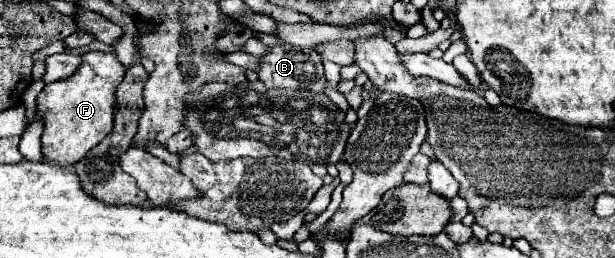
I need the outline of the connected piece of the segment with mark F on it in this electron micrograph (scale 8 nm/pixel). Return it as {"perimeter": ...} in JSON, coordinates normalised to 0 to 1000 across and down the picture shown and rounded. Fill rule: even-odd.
{"perimeter":[[[141,202],[125,279],[106,310],[76,326],[60,372],[60,442],[70,457],[70,605],[99,643],[125,636],[151,566],[184,504],[187,349],[200,318],[203,264],[187,209]]]}

